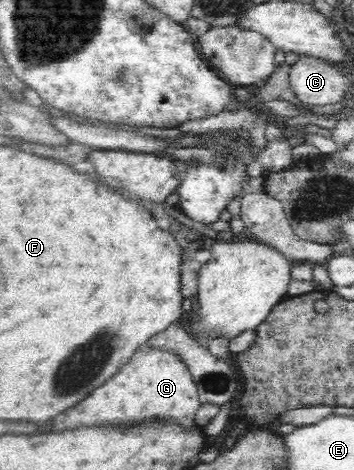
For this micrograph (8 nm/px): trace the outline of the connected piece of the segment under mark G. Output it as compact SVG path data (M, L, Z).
M151 347L147 352L137 349L127 364L117 374L111 375L103 386L95 388L77 406L55 416L53 430L61 432L67 430L67 426L109 425L111 422L135 425L135 422L155 418L179 422L179 425L188 427L195 420L195 413L201 404L193 375L179 354L157 347Z

